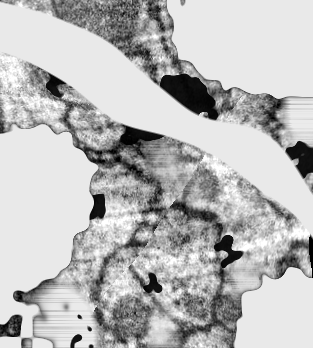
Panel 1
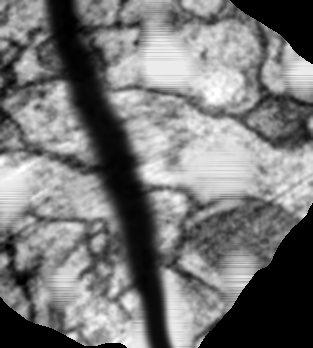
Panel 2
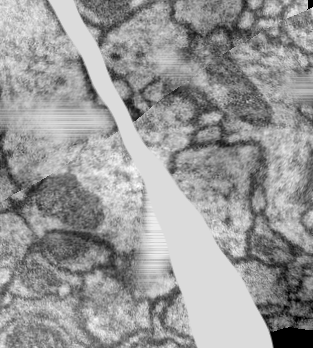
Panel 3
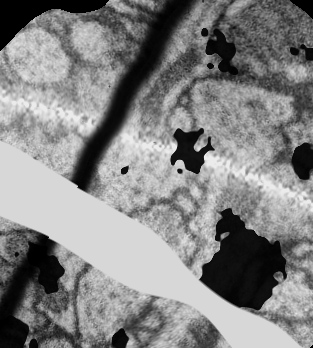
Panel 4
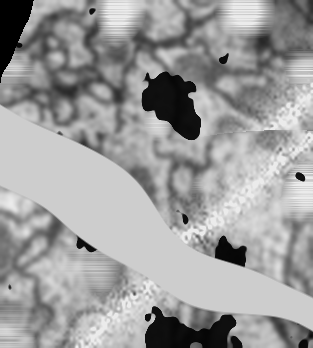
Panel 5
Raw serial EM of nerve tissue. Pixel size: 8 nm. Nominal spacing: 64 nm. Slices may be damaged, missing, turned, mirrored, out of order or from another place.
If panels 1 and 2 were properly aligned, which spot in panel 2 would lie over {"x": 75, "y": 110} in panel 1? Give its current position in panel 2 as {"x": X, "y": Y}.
{"x": 186, "y": 204}

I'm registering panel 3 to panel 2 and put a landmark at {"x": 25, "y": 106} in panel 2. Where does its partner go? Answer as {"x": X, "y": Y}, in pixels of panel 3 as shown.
{"x": 234, "y": 242}

